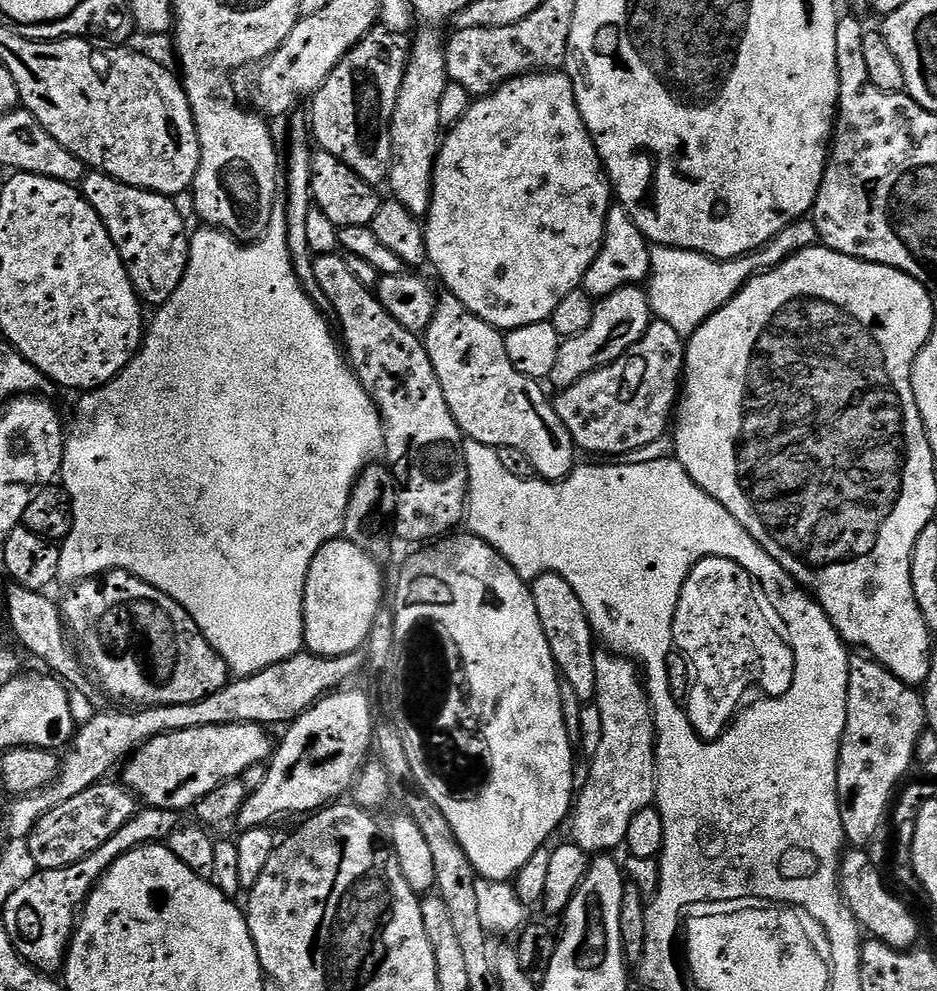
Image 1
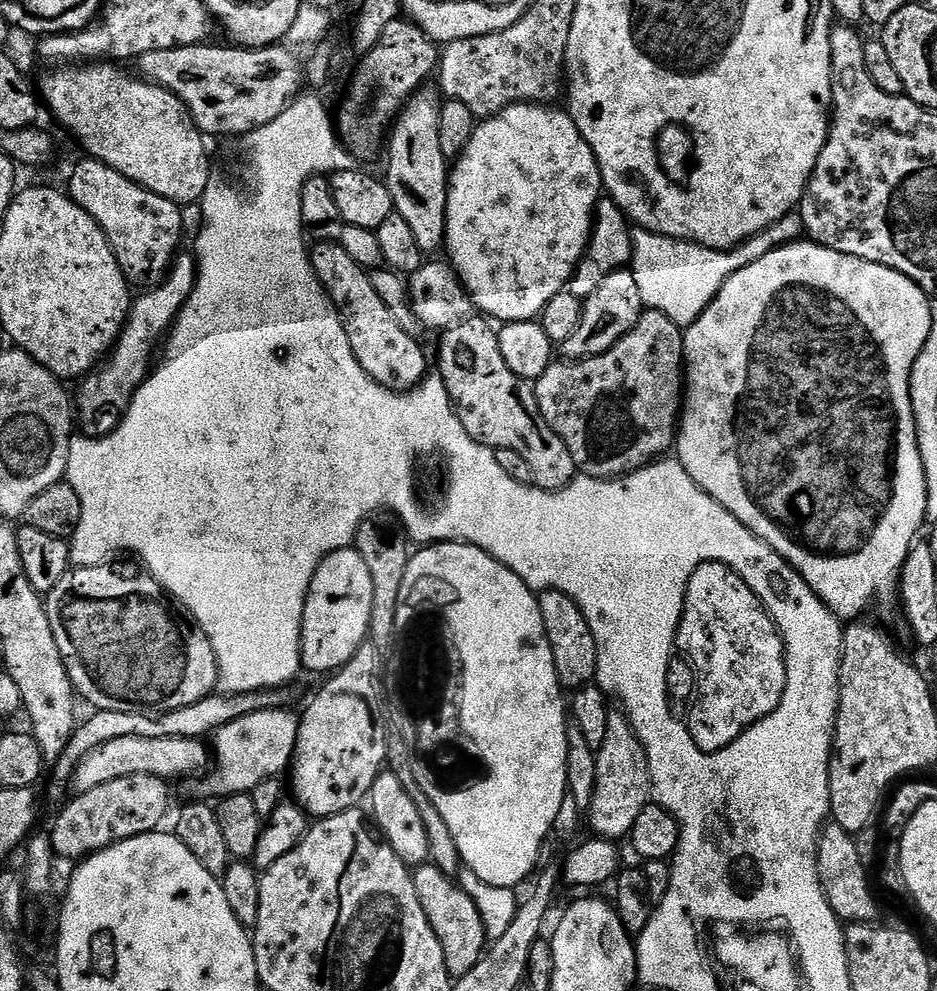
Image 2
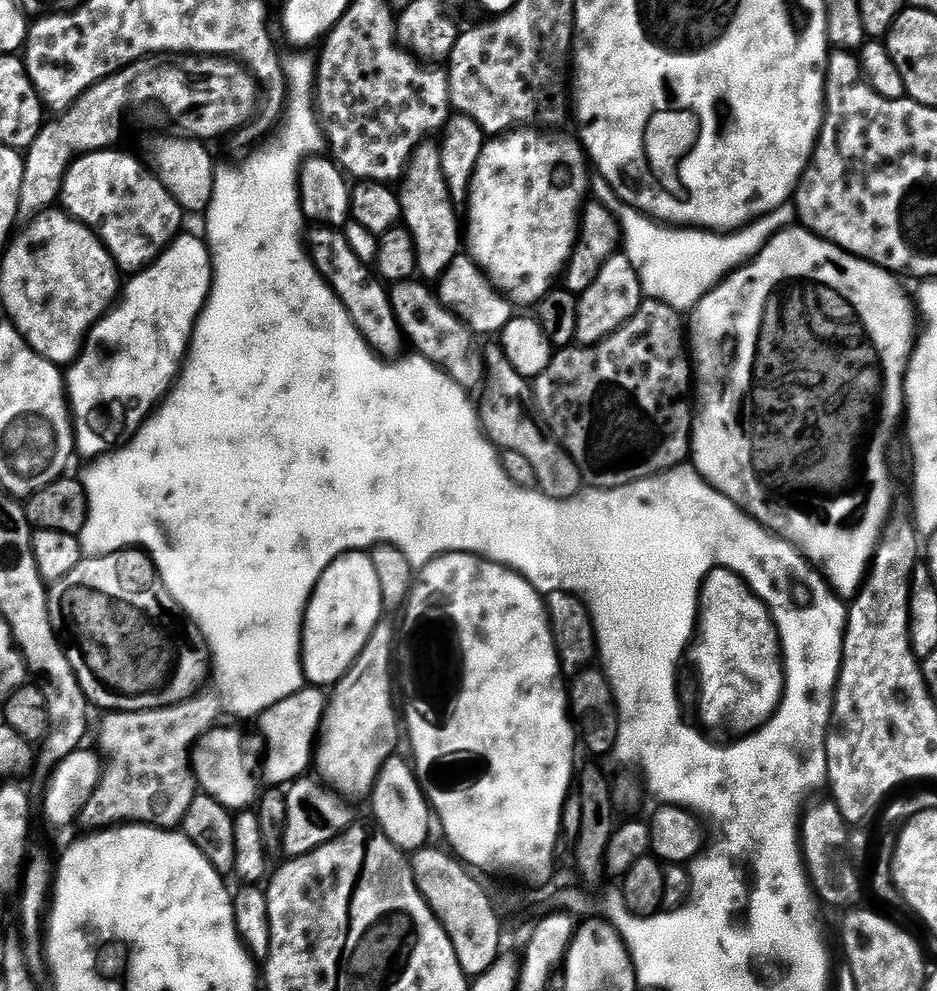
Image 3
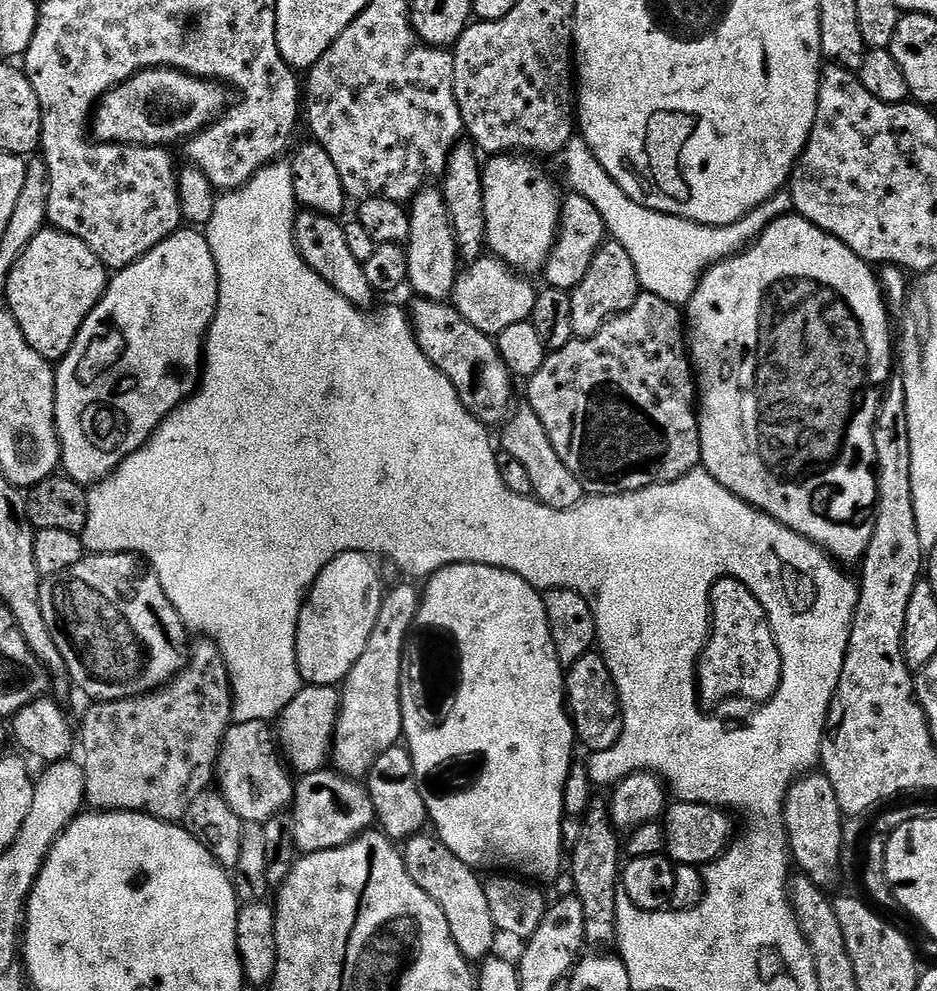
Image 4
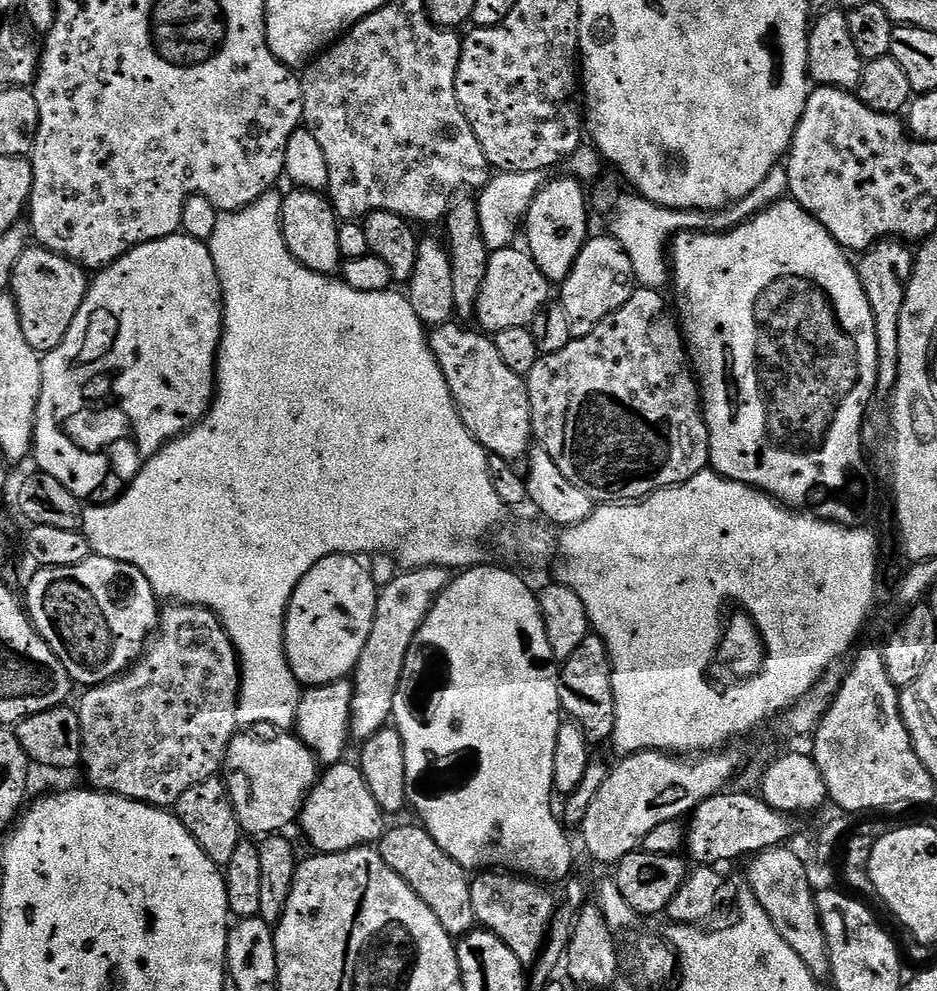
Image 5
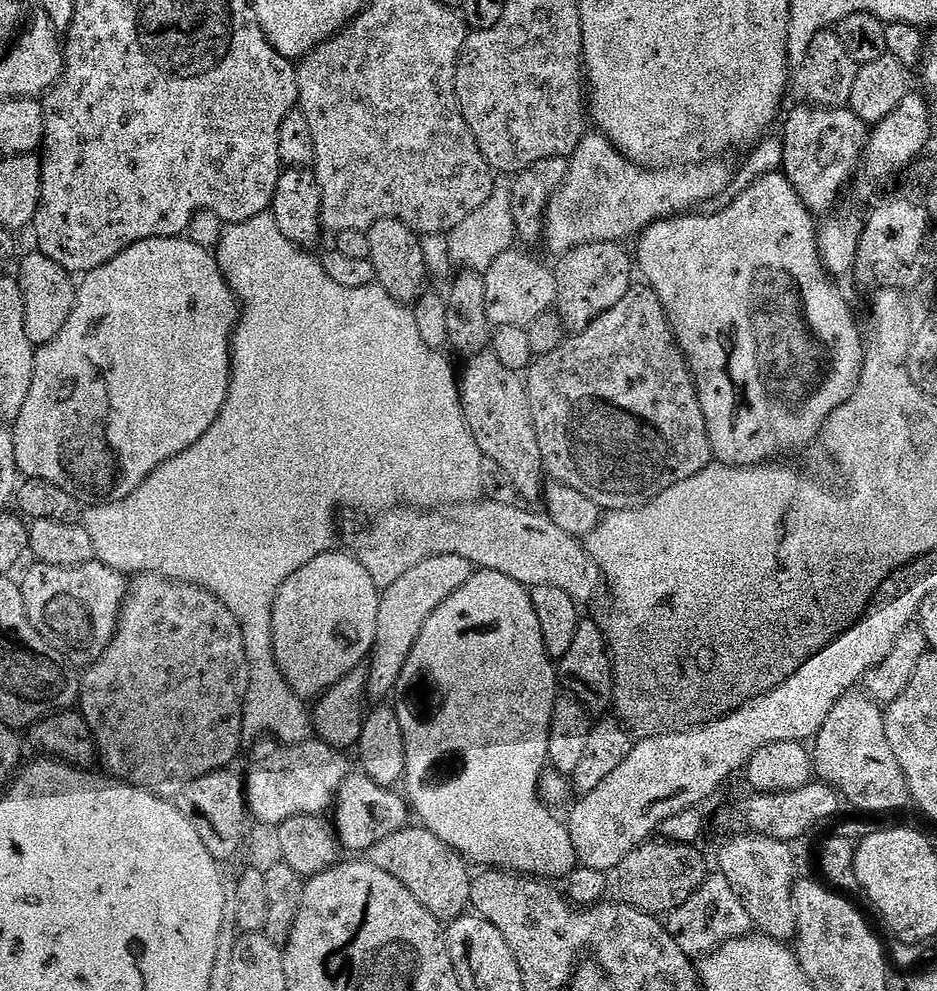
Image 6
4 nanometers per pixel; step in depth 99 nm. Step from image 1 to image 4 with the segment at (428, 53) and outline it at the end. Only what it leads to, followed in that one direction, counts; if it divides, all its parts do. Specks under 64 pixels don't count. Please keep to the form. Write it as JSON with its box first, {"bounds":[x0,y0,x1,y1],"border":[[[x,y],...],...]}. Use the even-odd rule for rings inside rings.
{"bounds":[407,186,462,301],"border":[[[425,186],[413,196],[408,208],[410,234],[408,235],[408,282],[407,287],[416,291],[421,300],[451,301],[456,285],[458,269],[462,261],[456,253],[454,230],[450,226],[450,214],[446,210],[444,193],[439,187]]]}

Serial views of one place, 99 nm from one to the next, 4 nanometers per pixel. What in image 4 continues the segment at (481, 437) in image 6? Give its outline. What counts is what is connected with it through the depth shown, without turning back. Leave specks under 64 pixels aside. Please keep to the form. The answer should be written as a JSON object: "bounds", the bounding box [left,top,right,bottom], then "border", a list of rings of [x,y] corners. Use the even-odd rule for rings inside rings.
{"bounds":[410,298,514,426],"border":[[[419,298],[413,301],[410,323],[422,354],[454,386],[462,406],[475,420],[485,426],[503,425],[513,407],[514,377],[506,362],[502,362],[495,339],[478,330],[478,326],[470,326],[451,303]]]}

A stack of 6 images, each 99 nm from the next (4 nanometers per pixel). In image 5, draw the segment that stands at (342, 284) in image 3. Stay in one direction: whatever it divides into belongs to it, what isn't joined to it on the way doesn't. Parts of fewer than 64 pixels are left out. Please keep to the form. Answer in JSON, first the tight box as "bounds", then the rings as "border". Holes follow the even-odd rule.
{"bounds":[280,188,344,277],"border":[[[296,188],[289,196],[283,197],[284,205],[280,211],[282,238],[290,254],[306,270],[323,276],[335,277],[341,271],[344,255],[338,250],[338,230],[342,223],[336,214],[336,207],[323,191],[312,192],[306,188]]]}

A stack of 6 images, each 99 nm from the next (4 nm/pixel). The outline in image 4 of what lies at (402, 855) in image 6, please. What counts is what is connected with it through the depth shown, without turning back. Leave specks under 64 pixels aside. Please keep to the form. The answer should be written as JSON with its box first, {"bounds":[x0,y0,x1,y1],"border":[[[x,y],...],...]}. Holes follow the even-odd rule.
{"bounds":[402,834,498,961],"border":[[[417,834],[403,845],[402,855],[406,870],[410,878],[414,878],[417,886],[426,890],[426,894],[430,894],[434,902],[438,902],[442,914],[446,914],[450,934],[465,960],[483,961],[493,955],[495,948],[492,947],[498,939],[496,927],[490,918],[489,907],[486,906],[484,884],[475,876],[477,873],[474,868],[456,857],[439,838],[432,834],[424,835]]]}

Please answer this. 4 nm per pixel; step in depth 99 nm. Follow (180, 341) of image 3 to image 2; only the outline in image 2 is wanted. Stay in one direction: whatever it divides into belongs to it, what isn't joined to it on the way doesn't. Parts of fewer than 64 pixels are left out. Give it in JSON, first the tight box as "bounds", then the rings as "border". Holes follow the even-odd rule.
{"bounds":[78,255,198,438],"border":[[[177,255],[172,261],[172,271],[165,276],[162,283],[149,287],[145,296],[137,295],[132,305],[132,311],[128,313],[128,323],[124,325],[124,330],[116,341],[116,347],[112,349],[110,355],[79,385],[80,404],[78,400],[78,424],[85,433],[93,438],[108,436],[120,425],[120,419],[128,411],[132,399],[137,390],[144,385],[145,380],[150,375],[154,359],[152,355],[156,352],[156,343],[163,341],[167,337],[175,319],[180,311],[184,309],[184,303],[190,298],[190,294],[196,285],[198,275],[198,265],[191,255]]]}

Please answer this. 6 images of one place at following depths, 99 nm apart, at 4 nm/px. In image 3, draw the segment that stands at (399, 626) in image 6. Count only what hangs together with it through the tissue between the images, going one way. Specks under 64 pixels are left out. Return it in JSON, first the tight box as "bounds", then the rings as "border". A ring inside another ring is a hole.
{"bounds":[314,622,402,801],"border":[[[381,622],[372,631],[372,637],[366,642],[362,654],[352,664],[351,670],[331,689],[324,706],[324,717],[314,743],[314,772],[319,783],[327,791],[345,801],[367,801],[372,794],[378,774],[387,760],[394,755],[396,743],[402,735],[402,726],[398,721],[398,708],[393,697],[393,649],[394,632]]]}

